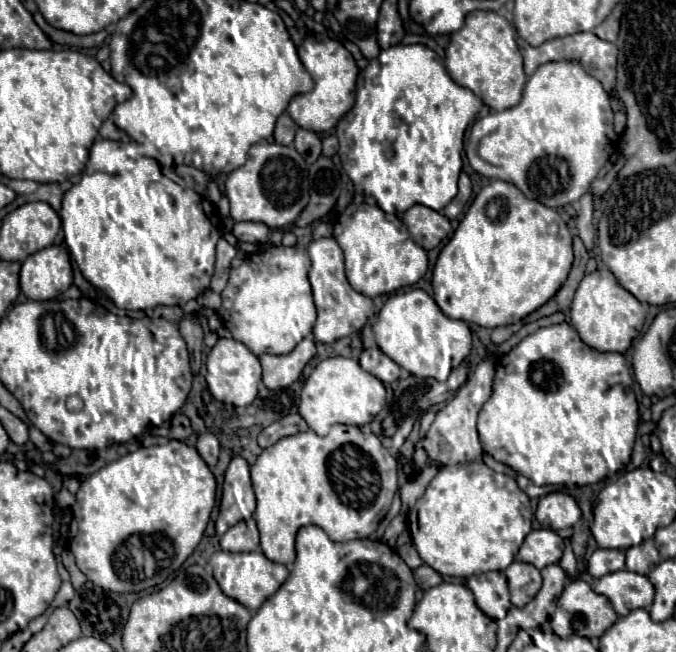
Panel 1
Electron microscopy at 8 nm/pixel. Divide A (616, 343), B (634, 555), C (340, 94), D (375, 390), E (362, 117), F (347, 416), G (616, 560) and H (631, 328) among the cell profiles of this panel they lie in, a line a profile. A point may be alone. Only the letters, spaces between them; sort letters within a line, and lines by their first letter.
A H
B
C
D F
E
G

